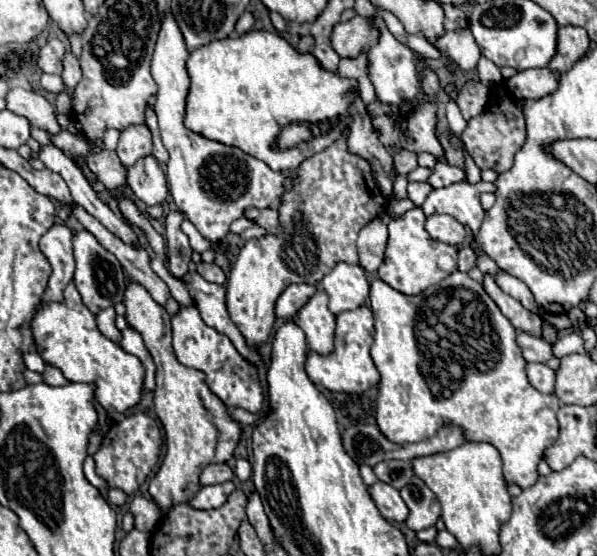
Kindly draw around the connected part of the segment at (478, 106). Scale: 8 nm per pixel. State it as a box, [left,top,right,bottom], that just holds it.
[457,82,489,120]

